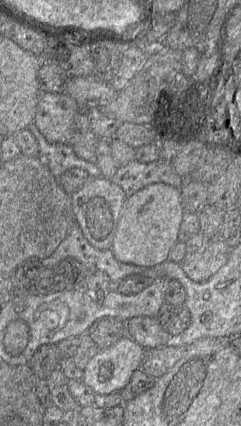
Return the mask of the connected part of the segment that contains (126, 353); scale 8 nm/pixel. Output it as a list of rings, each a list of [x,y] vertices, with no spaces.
[[[124,335],[113,346],[99,350],[83,369],[82,382],[95,394],[106,395],[120,392],[129,382],[131,375],[140,368],[145,349],[130,337]]]

